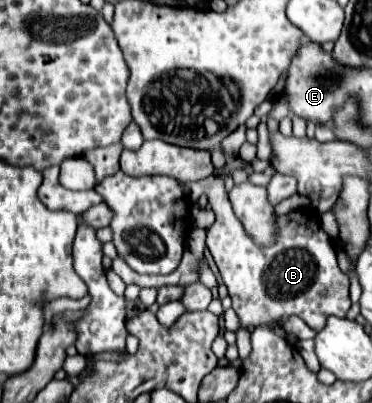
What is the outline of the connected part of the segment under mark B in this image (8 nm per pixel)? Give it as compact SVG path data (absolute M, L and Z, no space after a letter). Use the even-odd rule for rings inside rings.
M211 175L203 181L183 183L183 193L187 193L189 199L207 195L209 205L215 211L215 223L207 229L207 247L219 267L223 283L229 289L233 309L241 323L241 327L235 331L241 361L251 353L247 325L273 323L281 317L299 315L311 329L321 331L329 315L347 315L351 307L349 279L341 273L333 241L321 229L319 215L313 209L295 209L277 217L277 241L273 245L257 245L233 213L225 191L225 181L221 177ZM301 215L307 219L307 223L295 223L295 219Z

